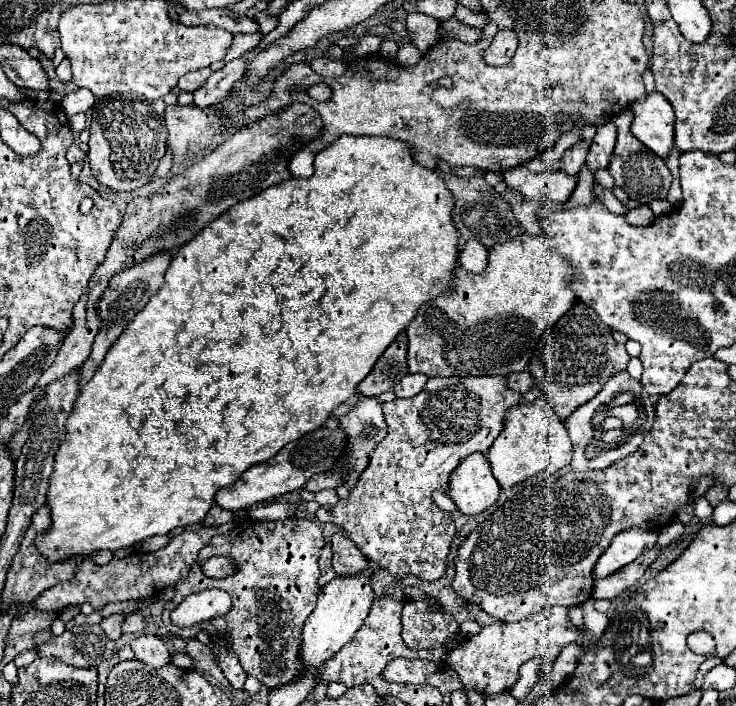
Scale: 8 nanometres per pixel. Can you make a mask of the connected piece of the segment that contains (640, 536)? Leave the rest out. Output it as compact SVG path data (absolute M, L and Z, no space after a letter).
M628 529L616 535L610 547L600 555L598 563L594 565L594 579L608 577L614 571L622 569L624 565L632 563L638 555L654 547L656 537L658 535L654 531L644 531L644 529Z

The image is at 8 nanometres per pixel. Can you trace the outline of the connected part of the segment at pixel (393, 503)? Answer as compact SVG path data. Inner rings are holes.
M434 377L428 379L424 389L412 399L394 399L384 403L382 411L388 425L388 435L372 453L370 465L360 475L356 487L350 491L350 497L340 499L336 505L322 505L316 511L318 521L340 525L356 547L380 569L396 575L414 575L422 581L434 583L446 573L450 545L456 537L456 525L452 515L442 511L432 501L432 493L446 493L444 487L448 487L448 477L464 455L474 451L484 453L490 449L504 427L506 413L520 403L520 397L520 393L508 387L506 377Z

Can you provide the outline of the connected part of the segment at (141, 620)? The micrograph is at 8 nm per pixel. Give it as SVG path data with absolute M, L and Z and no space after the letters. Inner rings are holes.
M136 611L136 613L128 615L128 619L124 621L122 633L144 633L146 625L148 625L148 619L144 617L144 613L142 611Z

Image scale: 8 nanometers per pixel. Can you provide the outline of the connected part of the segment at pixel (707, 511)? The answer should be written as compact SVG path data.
M700 497L700 499L696 501L694 513L696 513L696 517L702 519L702 521L708 521L708 519L712 517L712 507L710 507L710 503L706 501L706 497Z

